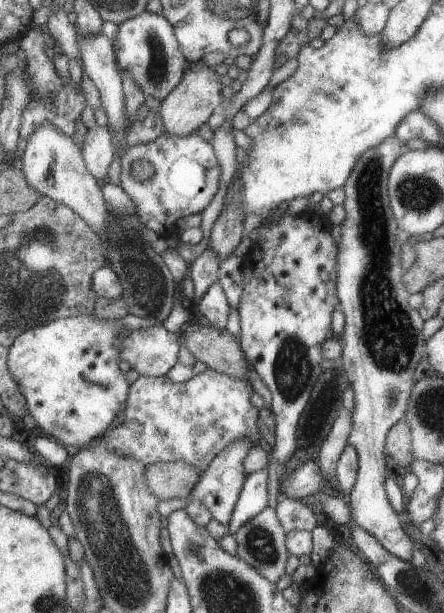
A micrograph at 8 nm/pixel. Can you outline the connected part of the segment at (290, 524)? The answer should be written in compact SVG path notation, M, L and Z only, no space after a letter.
M283 498L275 507L277 519L286 532L311 531L317 525L316 512L310 504L293 498Z

